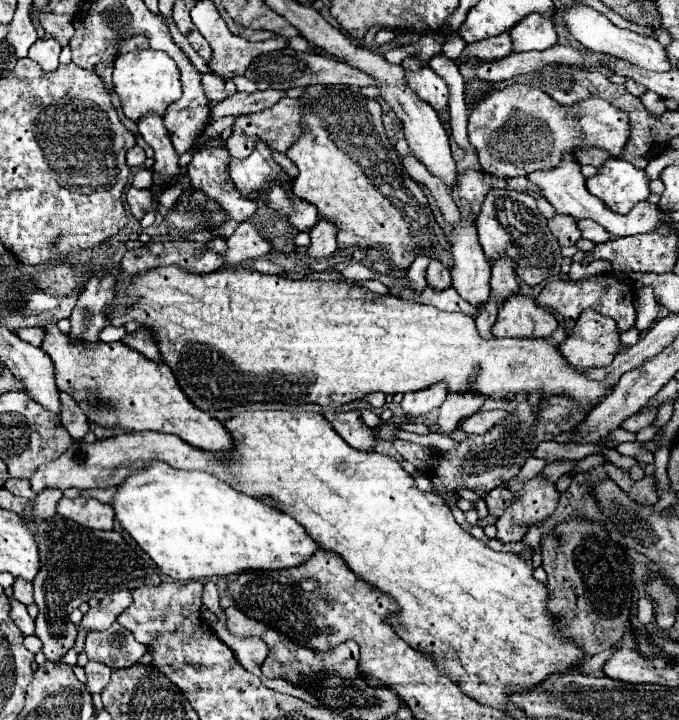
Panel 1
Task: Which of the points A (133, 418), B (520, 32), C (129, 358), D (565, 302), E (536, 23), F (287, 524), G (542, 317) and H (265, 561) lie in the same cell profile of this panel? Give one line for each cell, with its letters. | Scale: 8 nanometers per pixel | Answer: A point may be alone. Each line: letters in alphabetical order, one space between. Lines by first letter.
A C
B E
D
F H
G

